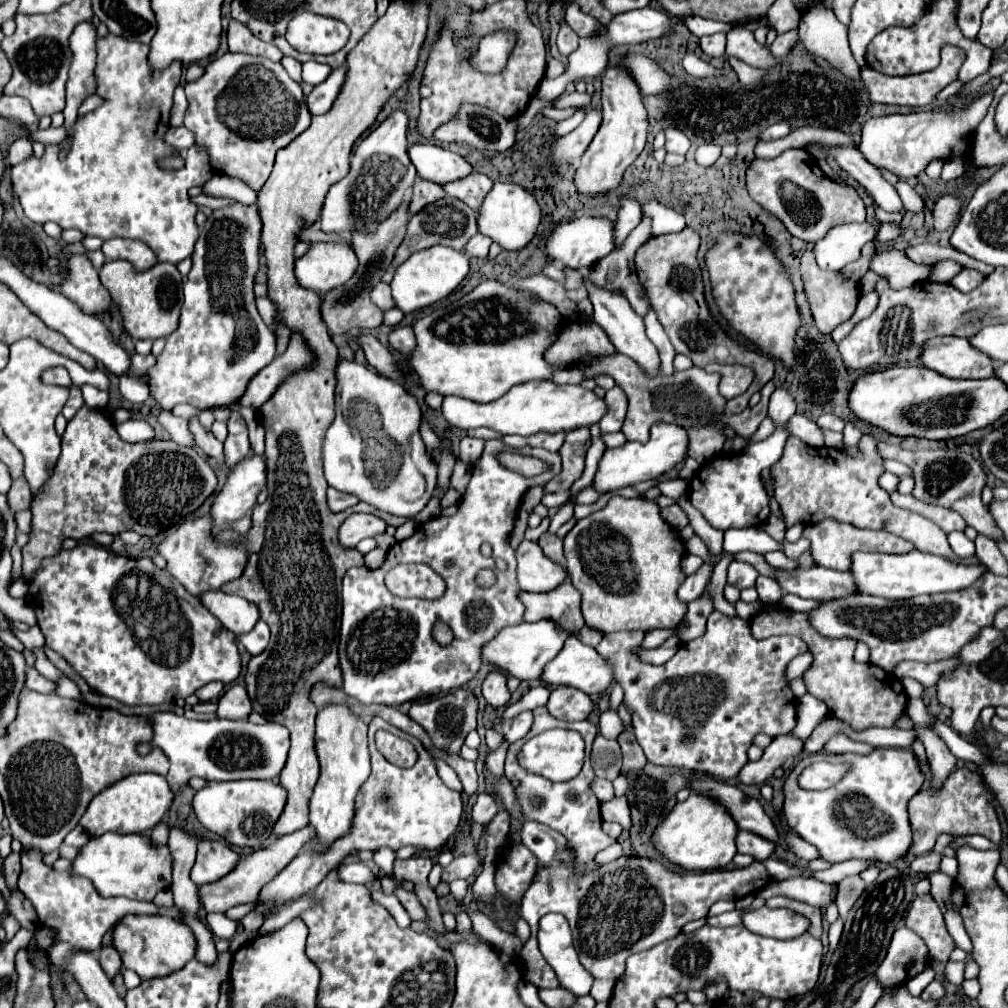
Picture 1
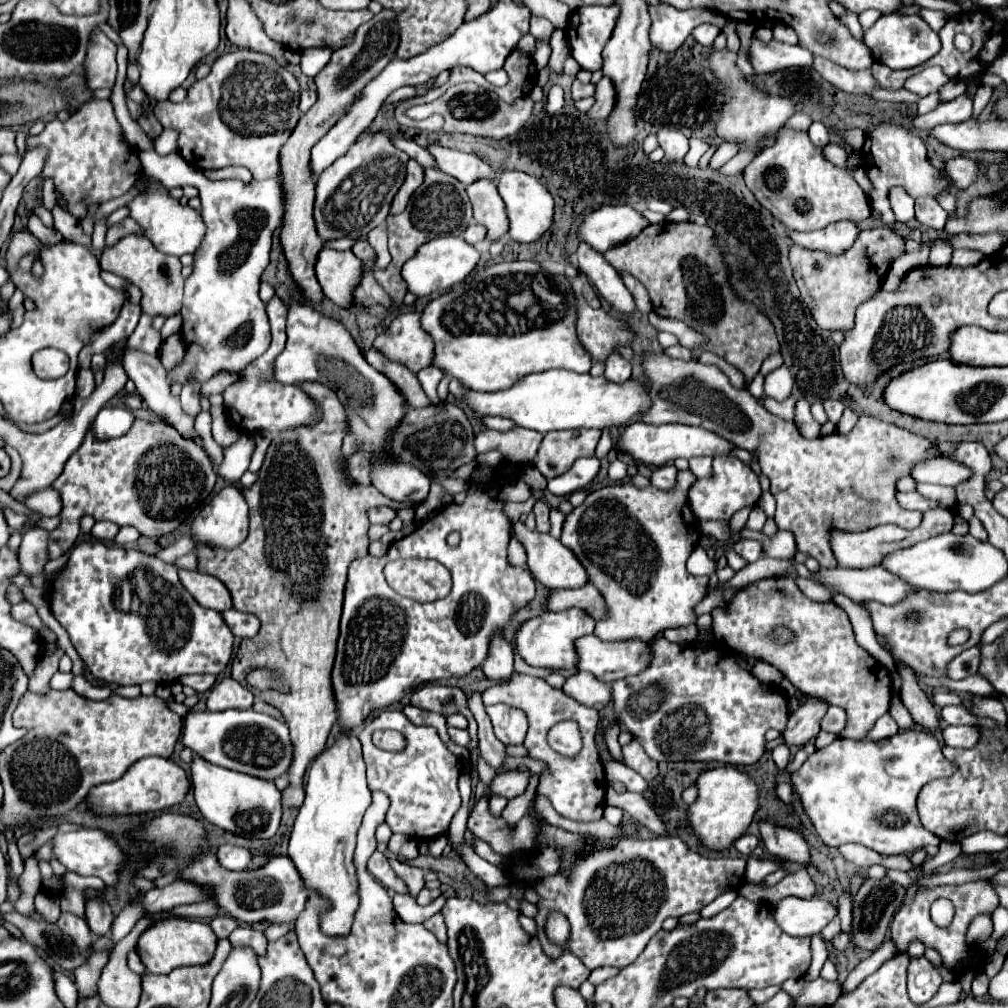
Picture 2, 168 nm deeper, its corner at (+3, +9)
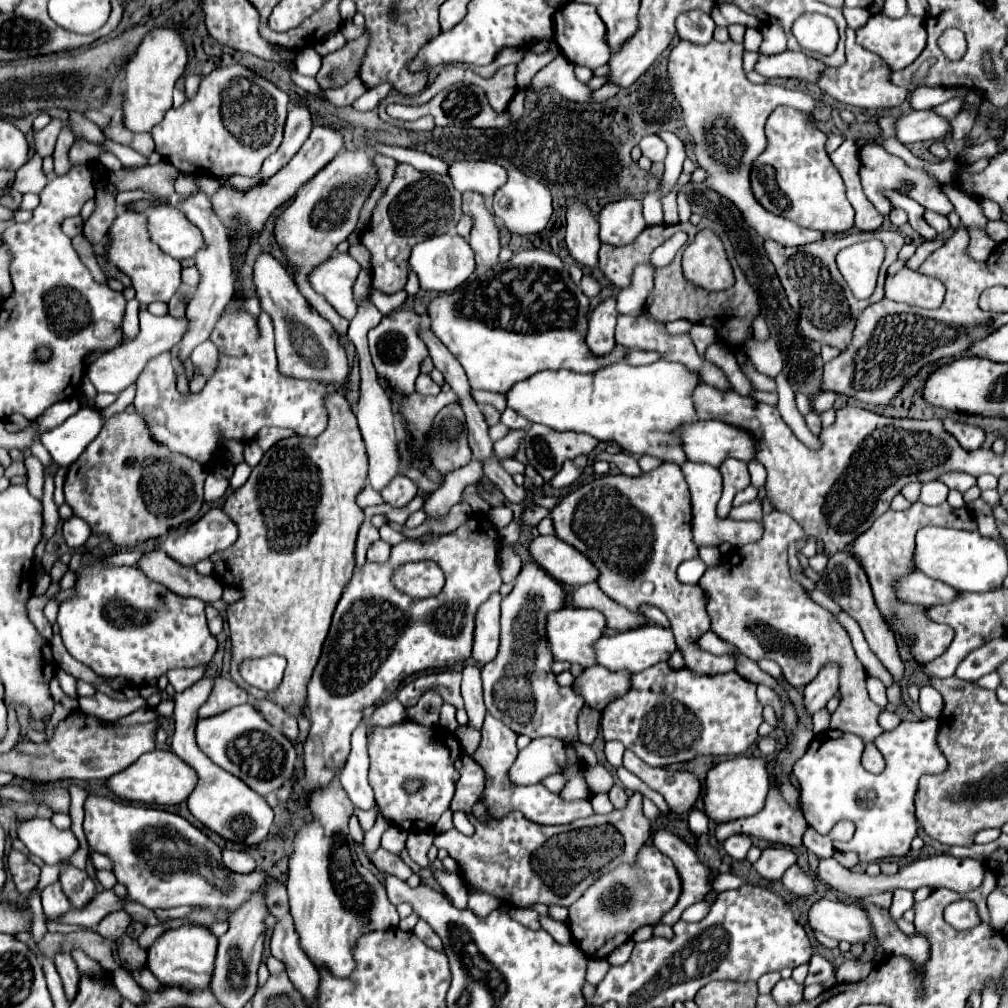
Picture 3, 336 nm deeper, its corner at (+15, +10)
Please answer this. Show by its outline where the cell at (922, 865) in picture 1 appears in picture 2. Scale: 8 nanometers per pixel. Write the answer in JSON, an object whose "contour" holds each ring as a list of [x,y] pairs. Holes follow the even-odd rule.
{"contour":[[[897,855],[897,857],[883,857],[885,863],[881,863],[887,869],[901,869],[901,871],[913,871],[917,865],[911,863],[909,855]]]}

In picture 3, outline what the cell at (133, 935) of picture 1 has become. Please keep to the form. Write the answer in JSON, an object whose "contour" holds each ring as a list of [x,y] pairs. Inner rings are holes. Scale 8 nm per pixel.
{"contour":[[[185,924],[177,930],[165,932],[147,952],[147,968],[157,976],[163,986],[175,986],[187,992],[209,990],[213,964],[217,954],[217,936],[213,936],[205,926]]]}

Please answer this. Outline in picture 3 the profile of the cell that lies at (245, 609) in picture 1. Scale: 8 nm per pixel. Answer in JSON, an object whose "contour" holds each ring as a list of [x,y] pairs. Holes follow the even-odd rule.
{"contour":[[[151,550],[143,554],[137,562],[137,568],[153,582],[163,584],[179,596],[195,596],[211,604],[221,598],[223,584],[215,576],[203,576],[195,568],[185,568],[163,550]]]}

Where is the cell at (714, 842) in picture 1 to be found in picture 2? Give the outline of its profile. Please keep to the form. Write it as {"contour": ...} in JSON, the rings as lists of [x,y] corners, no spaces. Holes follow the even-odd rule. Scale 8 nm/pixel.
{"contour":[[[717,767],[699,775],[697,783],[697,799],[687,807],[687,821],[693,829],[695,837],[709,851],[725,851],[733,845],[737,837],[741,837],[757,811],[757,785],[751,777],[735,767]]]}

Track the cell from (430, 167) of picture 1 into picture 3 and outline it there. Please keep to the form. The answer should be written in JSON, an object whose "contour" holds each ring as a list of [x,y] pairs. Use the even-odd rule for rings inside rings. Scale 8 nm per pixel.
{"contour":[[[455,162],[449,166],[449,176],[459,192],[473,190],[487,200],[507,182],[507,170],[493,162]]]}

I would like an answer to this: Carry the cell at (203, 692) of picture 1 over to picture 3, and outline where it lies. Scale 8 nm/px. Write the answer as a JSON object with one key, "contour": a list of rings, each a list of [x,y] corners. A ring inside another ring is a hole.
{"contour":[[[193,666],[193,668],[175,668],[175,670],[169,670],[167,672],[167,678],[169,678],[169,684],[173,686],[175,692],[183,692],[185,688],[193,686],[195,682],[199,682],[205,674],[207,666]]]}

